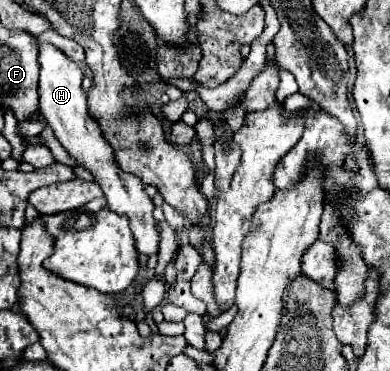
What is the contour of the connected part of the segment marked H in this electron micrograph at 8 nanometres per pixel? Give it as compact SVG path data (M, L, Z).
M38 42L38 64L40 64L40 114L42 118L48 120L50 128L54 130L54 136L68 150L68 154L96 176L96 182L100 184L108 200L108 208L120 216L128 216L138 252L146 256L156 254L158 244L160 244L160 234L156 230L156 220L152 216L154 204L150 196L144 192L144 186L138 180L138 176L126 174L120 168L116 168L114 150L110 150L110 144L106 144L96 120L92 120L88 114L86 92L82 90L82 68L76 62L72 62L62 50L58 50L56 46L48 42Z

